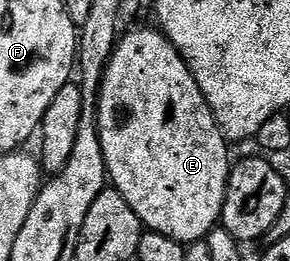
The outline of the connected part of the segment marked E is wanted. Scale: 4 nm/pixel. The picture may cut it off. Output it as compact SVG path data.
M160 28L133 29L126 37L124 34L118 40L117 48L113 51L113 58L109 61L107 71L101 80L101 94L97 97L97 126L99 127L101 146L103 147L103 159L109 172L109 181L112 188L118 189L123 195L123 199L127 199L131 211L135 211L135 215L141 220L141 224L146 230L159 235L167 235L171 239L182 243L192 243L204 241L206 235L212 229L218 228L221 220L221 208L225 202L225 188L229 182L230 146L227 144L225 136L221 134L221 129L217 125L217 120L207 103L207 99L203 99L203 91L199 91L199 83L195 83L187 63L181 58L177 48L166 39Z

